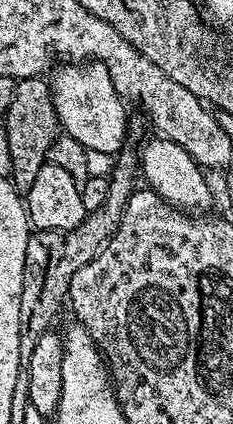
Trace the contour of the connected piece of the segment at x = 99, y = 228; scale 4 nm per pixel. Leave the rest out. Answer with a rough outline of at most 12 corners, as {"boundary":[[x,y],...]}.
{"boundary":[[120,149],[104,204],[68,232],[35,230],[25,252],[20,359],[69,296],[72,276],[122,222],[140,177]]}

